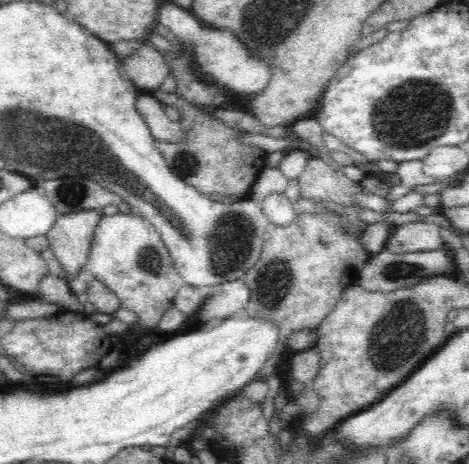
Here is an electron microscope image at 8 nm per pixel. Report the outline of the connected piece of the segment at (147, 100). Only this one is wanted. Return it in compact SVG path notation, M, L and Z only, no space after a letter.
M139 93L136 99L136 110L143 117L156 141L177 142L186 135L186 129L180 121L170 121L158 95Z

